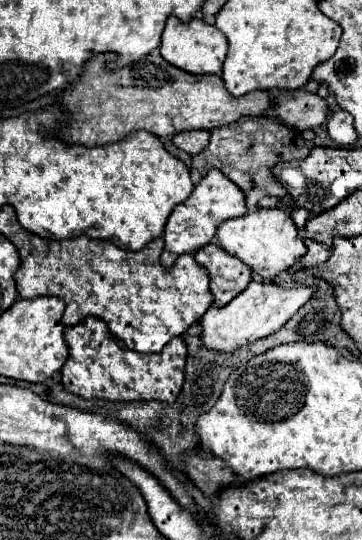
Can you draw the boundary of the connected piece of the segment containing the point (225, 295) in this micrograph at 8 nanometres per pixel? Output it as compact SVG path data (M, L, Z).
M224 253L224 267L214 269L214 273L208 271L208 275L210 275L210 291L214 295L214 305L224 307L238 293L246 289L246 285L252 279L252 269L234 255Z

